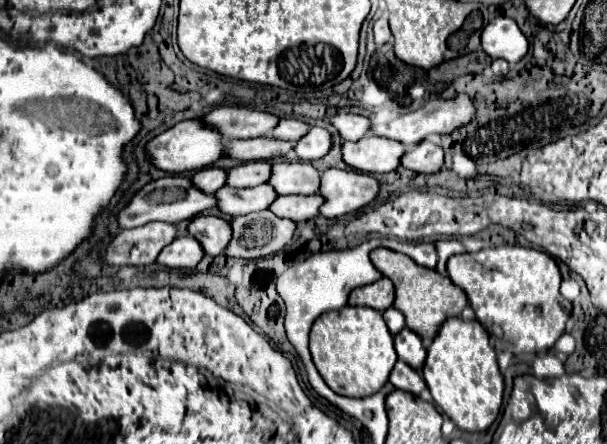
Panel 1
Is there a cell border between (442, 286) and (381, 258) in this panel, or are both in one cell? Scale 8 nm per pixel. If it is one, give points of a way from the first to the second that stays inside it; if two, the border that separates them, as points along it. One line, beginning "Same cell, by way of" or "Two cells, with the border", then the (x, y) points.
Same cell, by way of (437, 282)

